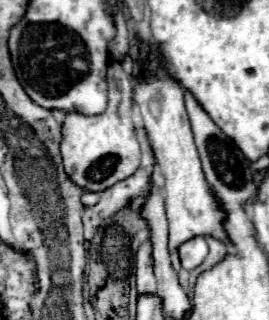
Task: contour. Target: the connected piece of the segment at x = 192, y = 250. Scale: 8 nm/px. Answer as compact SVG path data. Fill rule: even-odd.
M194 237L194 239L188 239L186 243L182 243L178 247L178 251L180 251L182 267L196 269L204 261L204 257L208 255L208 243L204 237Z

